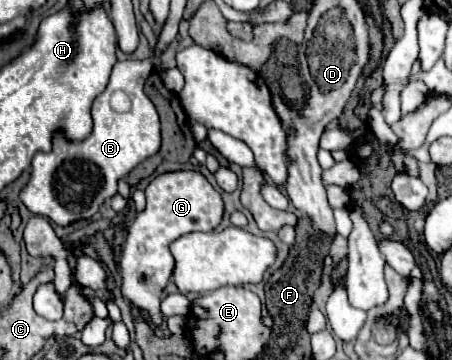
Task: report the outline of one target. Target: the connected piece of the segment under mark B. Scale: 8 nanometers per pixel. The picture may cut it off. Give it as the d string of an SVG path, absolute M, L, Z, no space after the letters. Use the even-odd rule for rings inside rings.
M153 58L117 62L105 92L101 92L91 106L91 136L83 142L71 144L61 134L57 134L53 138L53 150L49 154L37 152L33 156L31 178L19 194L21 202L29 208L29 212L49 218L57 226L69 226L73 222L87 220L99 212L101 204L105 204L117 194L117 184L121 178L127 178L135 166L159 152L159 116L153 102L143 92L143 84L151 70ZM71 160L85 160L95 166L63 166ZM77 196L81 196L83 202L79 202Z

